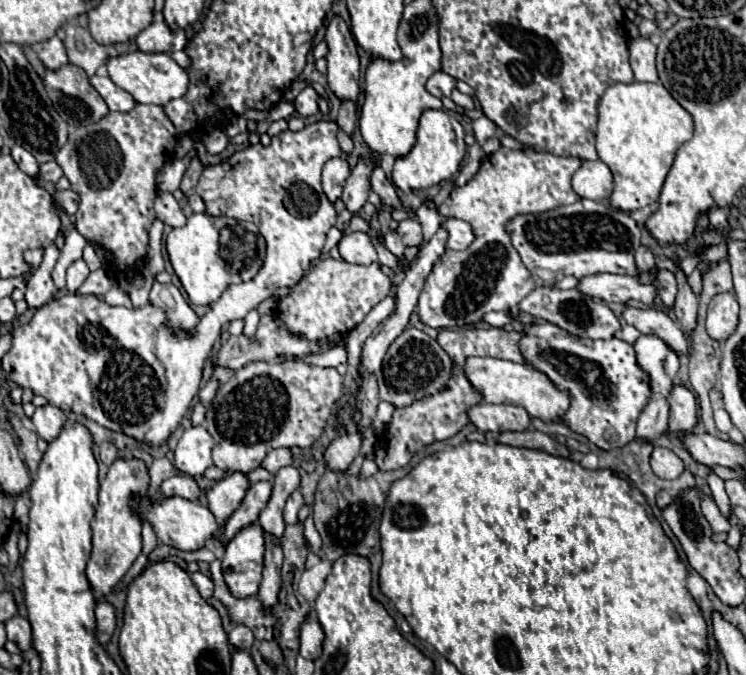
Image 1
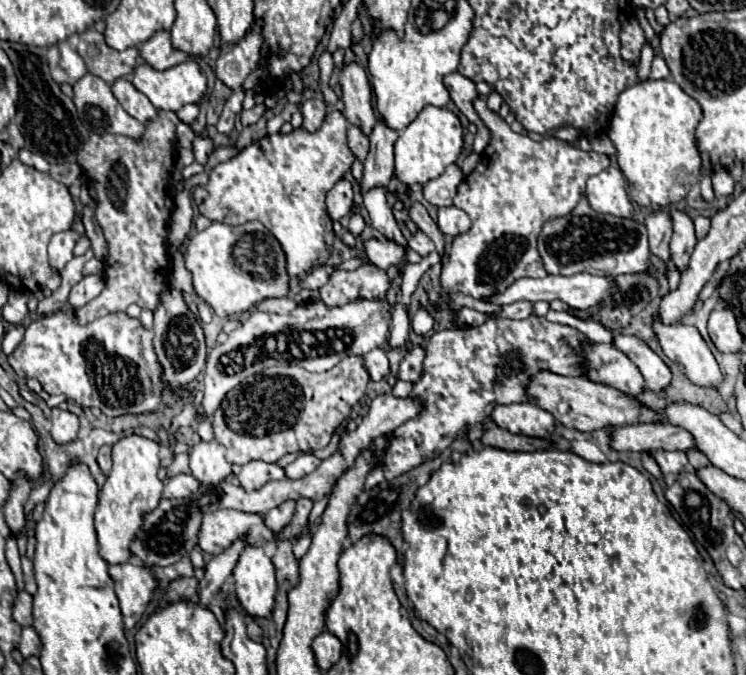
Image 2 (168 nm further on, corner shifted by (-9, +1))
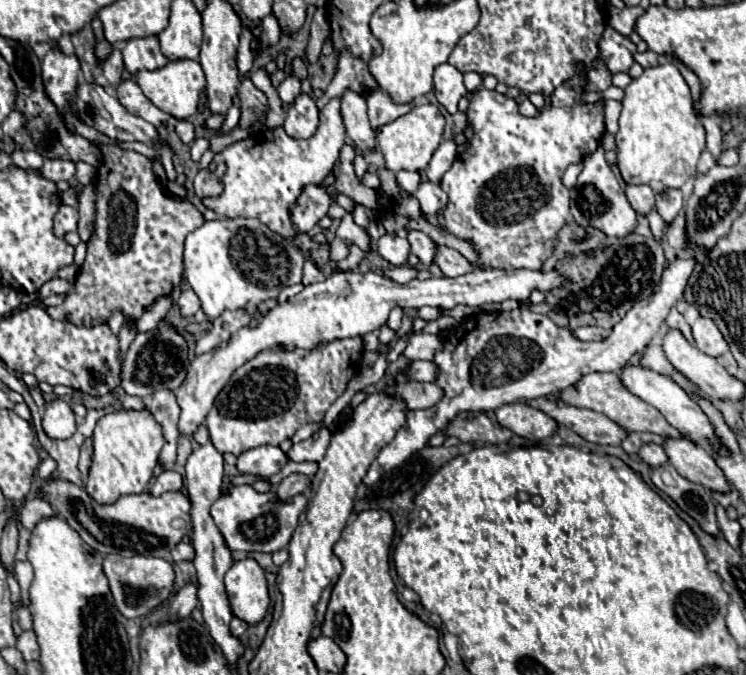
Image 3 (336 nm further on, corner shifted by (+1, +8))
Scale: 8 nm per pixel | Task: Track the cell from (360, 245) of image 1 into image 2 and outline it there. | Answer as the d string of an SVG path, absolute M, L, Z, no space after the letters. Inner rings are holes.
M366 239L364 253L380 269L388 269L392 265L400 265L404 261L404 247L390 239Z

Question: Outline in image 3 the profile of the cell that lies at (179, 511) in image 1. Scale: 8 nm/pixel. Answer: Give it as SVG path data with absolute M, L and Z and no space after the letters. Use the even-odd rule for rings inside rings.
M230 486L210 508L210 514L220 528L230 550L242 552L268 552L274 554L284 550L290 542L294 528L298 526L298 516L304 512L308 498L304 494L292 496L292 500L278 500L274 490L256 492L252 486Z

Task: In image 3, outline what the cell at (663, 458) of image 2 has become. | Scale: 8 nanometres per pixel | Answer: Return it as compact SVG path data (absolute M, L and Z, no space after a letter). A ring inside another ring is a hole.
M644 444L644 446L640 448L638 456L640 456L646 464L650 464L650 466L654 466L654 468L658 468L660 464L666 464L666 462L668 462L668 456L664 456L664 448L658 446L658 444Z

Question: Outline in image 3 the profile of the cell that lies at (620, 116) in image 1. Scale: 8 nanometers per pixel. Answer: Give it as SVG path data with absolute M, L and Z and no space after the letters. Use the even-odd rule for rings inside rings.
M672 62L646 68L640 78L632 80L630 86L626 86L616 146L618 146L618 168L624 182L648 184L654 192L660 192L664 188L680 188L688 178L696 174L698 158L706 148L706 130L696 116L690 88L682 78L680 70Z

